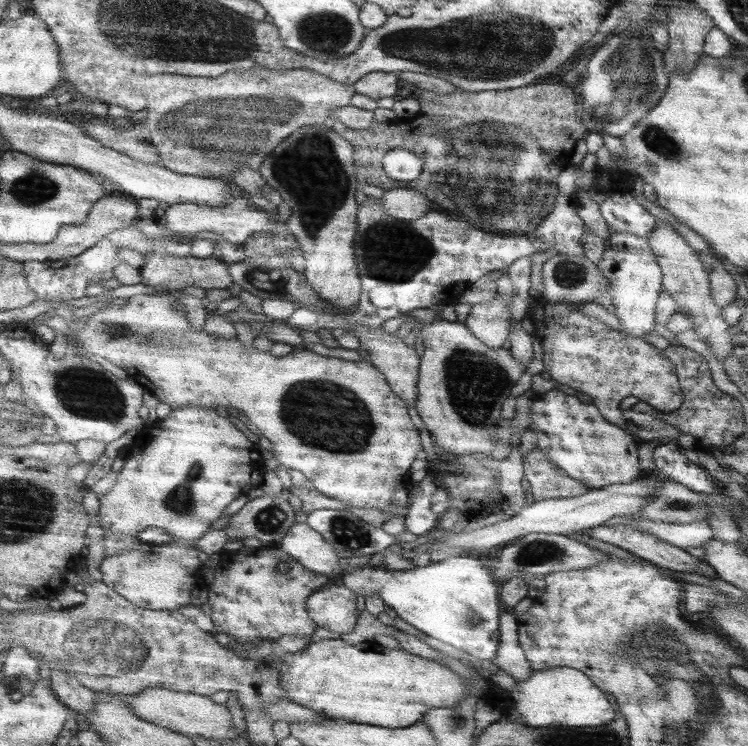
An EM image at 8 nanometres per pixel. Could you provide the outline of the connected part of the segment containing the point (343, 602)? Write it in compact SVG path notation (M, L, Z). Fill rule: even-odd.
M327 586L325 590L317 592L309 600L309 614L311 618L325 630L337 634L353 632L359 620L357 608L357 594L351 592L347 586Z

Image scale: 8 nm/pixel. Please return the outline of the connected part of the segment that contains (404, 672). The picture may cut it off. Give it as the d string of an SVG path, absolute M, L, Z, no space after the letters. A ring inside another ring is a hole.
M341 638L311 642L307 650L287 652L277 658L281 660L277 670L287 700L311 708L329 720L379 728L407 728L419 724L433 708L457 706L469 698L465 696L469 682L463 682L447 666L407 650L383 648L373 640L355 646Z

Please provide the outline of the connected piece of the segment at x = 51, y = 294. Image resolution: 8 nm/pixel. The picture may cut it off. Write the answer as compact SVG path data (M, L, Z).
M101 240L97 246L87 250L83 256L75 256L69 260L57 262L27 262L23 268L23 276L39 300L45 302L69 302L87 296L87 286L107 282L115 278L115 268L119 266L119 248L111 244L111 240Z

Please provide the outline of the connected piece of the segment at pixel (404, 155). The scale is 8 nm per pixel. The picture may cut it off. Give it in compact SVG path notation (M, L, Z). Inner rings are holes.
M393 148L387 152L383 166L385 172L391 180L395 182L411 182L421 178L423 174L423 166L425 166L425 158L421 158L419 154L407 150L407 148Z

